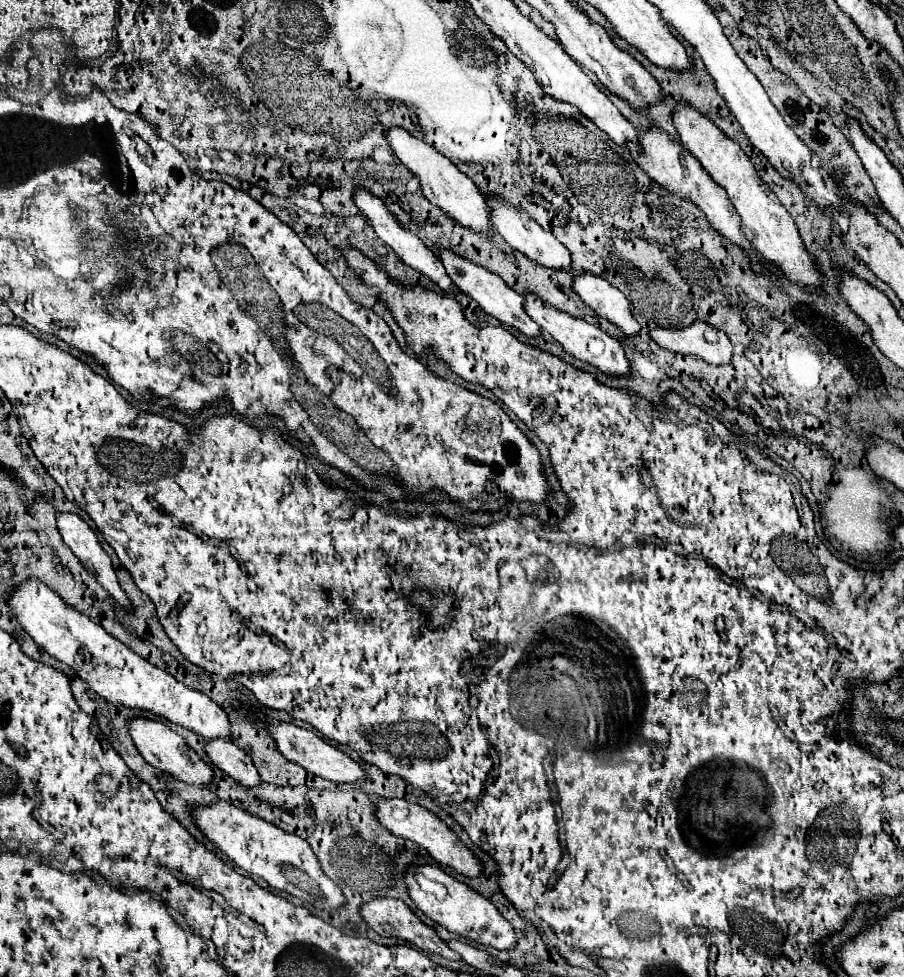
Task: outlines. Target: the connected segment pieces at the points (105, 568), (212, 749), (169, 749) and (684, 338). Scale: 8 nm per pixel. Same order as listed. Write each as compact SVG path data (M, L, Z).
M58 513L58 529L60 529L62 541L84 563L84 567L98 579L98 583L114 597L114 601L126 611L132 611L130 599L118 585L118 577L112 569L110 557L100 547L98 537L90 529L90 525L82 521L76 513Z
M214 739L206 745L206 753L210 755L210 759L218 769L228 773L232 779L236 779L244 787L256 787L262 783L252 759L232 741Z
M132 719L132 721L128 721L128 729L130 729L130 735L132 735L140 755L156 769L160 769L188 785L208 785L214 779L214 769L208 763L204 763L194 753L194 749L188 749L188 743L180 735L176 735L170 727L166 727L164 723L150 721L150 719Z
M700 321L686 329L654 329L650 337L672 353L692 355L710 365L730 363L734 355L734 345L728 335Z

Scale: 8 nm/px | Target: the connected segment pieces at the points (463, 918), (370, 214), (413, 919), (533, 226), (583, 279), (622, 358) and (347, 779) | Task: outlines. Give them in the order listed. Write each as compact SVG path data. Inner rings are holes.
M411 865L408 868L408 875L406 875L406 883L408 883L408 891L410 891L410 897L414 899L414 903L434 923L446 927L448 931L458 933L460 937L464 937L468 941L484 945L484 947L494 947L494 949L516 947L516 933L512 931L512 925L494 907L494 903L490 899L486 899L484 895L476 893L466 883L458 881L456 877L444 873L440 867L436 867L436 865L412 867ZM440 887L444 887L446 891L442 893Z
M356 189L356 191L354 191L354 201L356 201L356 205L360 207L360 211L370 219L370 223L372 223L376 235L378 235L388 247L392 247L392 251L394 251L394 253L396 253L408 267L412 267L412 269L416 269L418 273L426 275L432 283L440 285L442 291L452 293L452 289L454 289L452 279L450 279L448 273L444 271L444 265L440 263L440 259L438 259L436 255L432 255L432 251L430 251L430 249L428 249L428 247L426 247L414 233L410 233L406 227L402 227L402 225L394 219L394 215L388 211L388 207L384 205L382 199L374 197L374 195L368 193L366 189Z
M374 899L374 901L366 903L366 905L362 905L360 915L362 915L364 921L366 921L378 935L382 935L382 937L396 937L396 939L402 939L402 941L414 945L416 949L420 949L420 951L424 951L424 953L428 953L428 955L440 955L440 957L444 957L444 959L460 961L460 955L456 955L456 951L452 951L452 949L448 947L448 943L438 937L438 933L434 931L434 927L422 923L422 921L416 917L416 913L414 913L412 909L408 909L406 903L400 901L400 899Z
M486 195L486 203L488 207L492 209L492 225L494 229L514 247L518 249L520 253L524 253L528 259L544 265L544 267L550 267L550 269L556 269L556 271L572 271L572 259L570 259L570 251L548 231L544 231L534 219L530 219L530 215L526 211L520 211L516 207L510 207L502 197L492 197L492 195Z
M580 275L574 277L572 283L574 291L584 299L588 307L594 309L594 313L618 329L624 331L626 337L634 337L640 333L640 323L630 313L630 303L624 297L624 293L616 287L612 287L606 279L594 277L594 275Z
M526 293L524 299L526 299L526 311L528 311L528 315L530 315L536 323L540 323L540 327L542 327L548 335L552 335L552 337L562 345L562 349L564 349L566 353L574 355L574 357L580 359L580 361L586 361L586 363L594 365L598 371L602 371L602 373L606 373L606 375L614 375L614 377L628 377L628 375L630 375L630 361L628 361L628 357L626 357L626 353L624 353L622 343L616 341L616 339L612 339L612 337L610 337L606 331L602 331L598 325L592 325L592 323L580 321L580 319L574 319L574 317L562 313L562 311L556 311L554 307L548 309L548 307L542 303L542 299L536 297L536 295Z
M272 721L270 723L270 733L272 733L280 753L286 759L290 759L292 763L298 763L300 767L304 767L312 775L330 779L334 783L358 783L358 781L366 779L366 771L350 755L346 755L344 751L328 745L324 739L320 739L312 731L300 729L296 725L292 725L292 723L276 723L276 721Z

